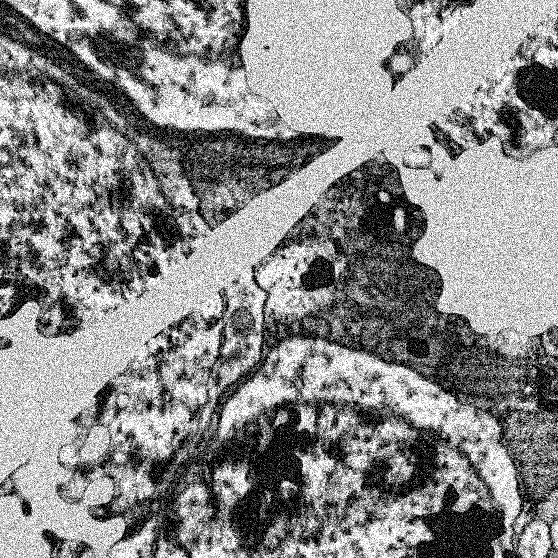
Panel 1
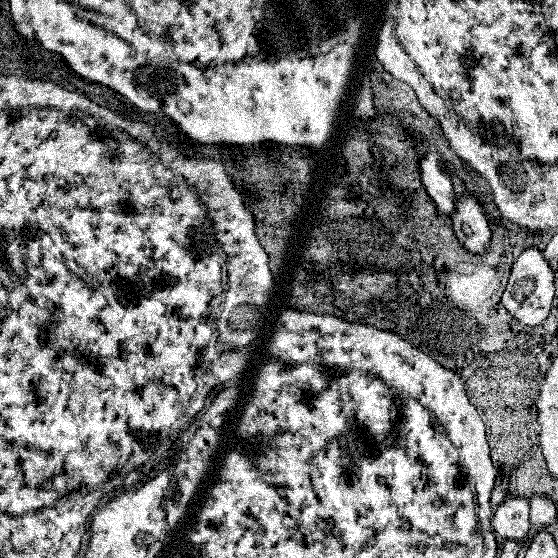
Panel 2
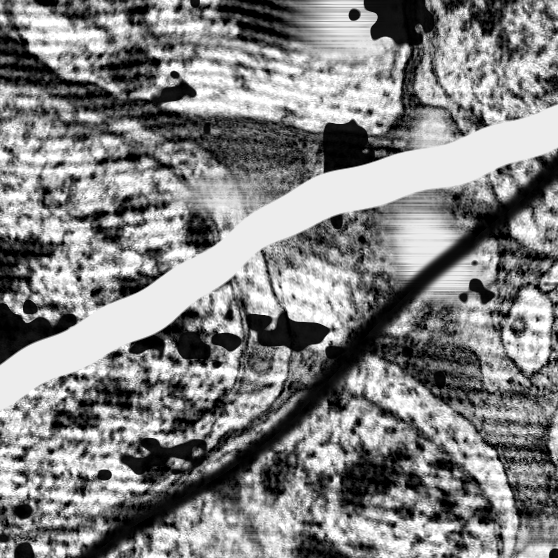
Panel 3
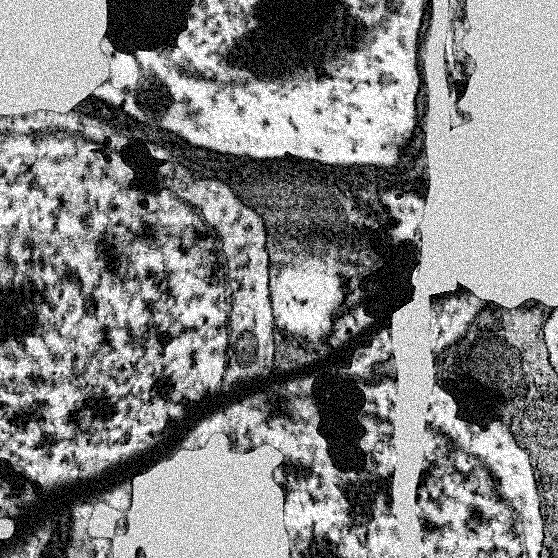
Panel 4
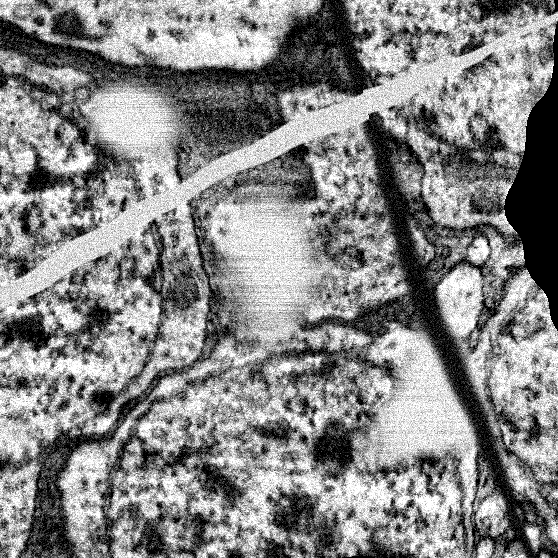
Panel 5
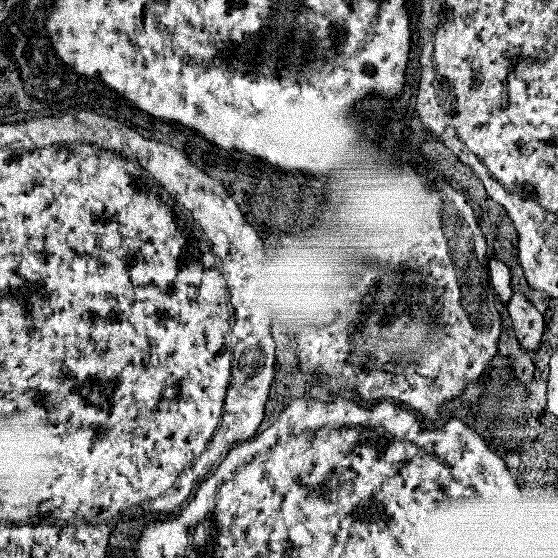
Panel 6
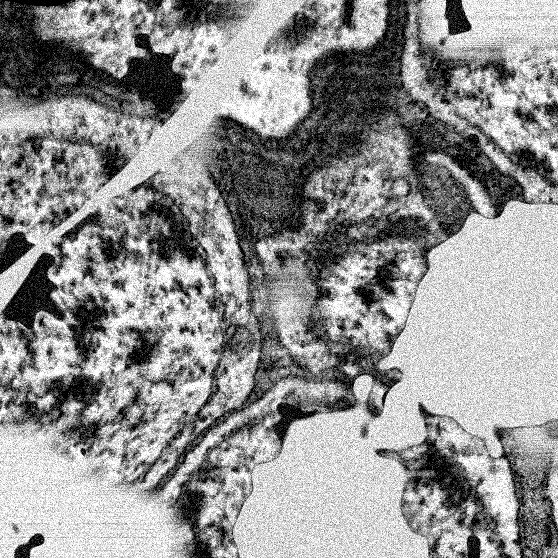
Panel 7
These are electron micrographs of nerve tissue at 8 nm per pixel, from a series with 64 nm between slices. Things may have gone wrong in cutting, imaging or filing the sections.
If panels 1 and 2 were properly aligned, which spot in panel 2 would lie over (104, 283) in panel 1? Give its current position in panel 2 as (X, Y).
(121, 299)

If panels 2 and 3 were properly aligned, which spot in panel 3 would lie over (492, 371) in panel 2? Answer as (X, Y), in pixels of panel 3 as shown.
(502, 412)

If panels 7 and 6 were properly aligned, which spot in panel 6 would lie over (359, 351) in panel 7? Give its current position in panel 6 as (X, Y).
(375, 380)

